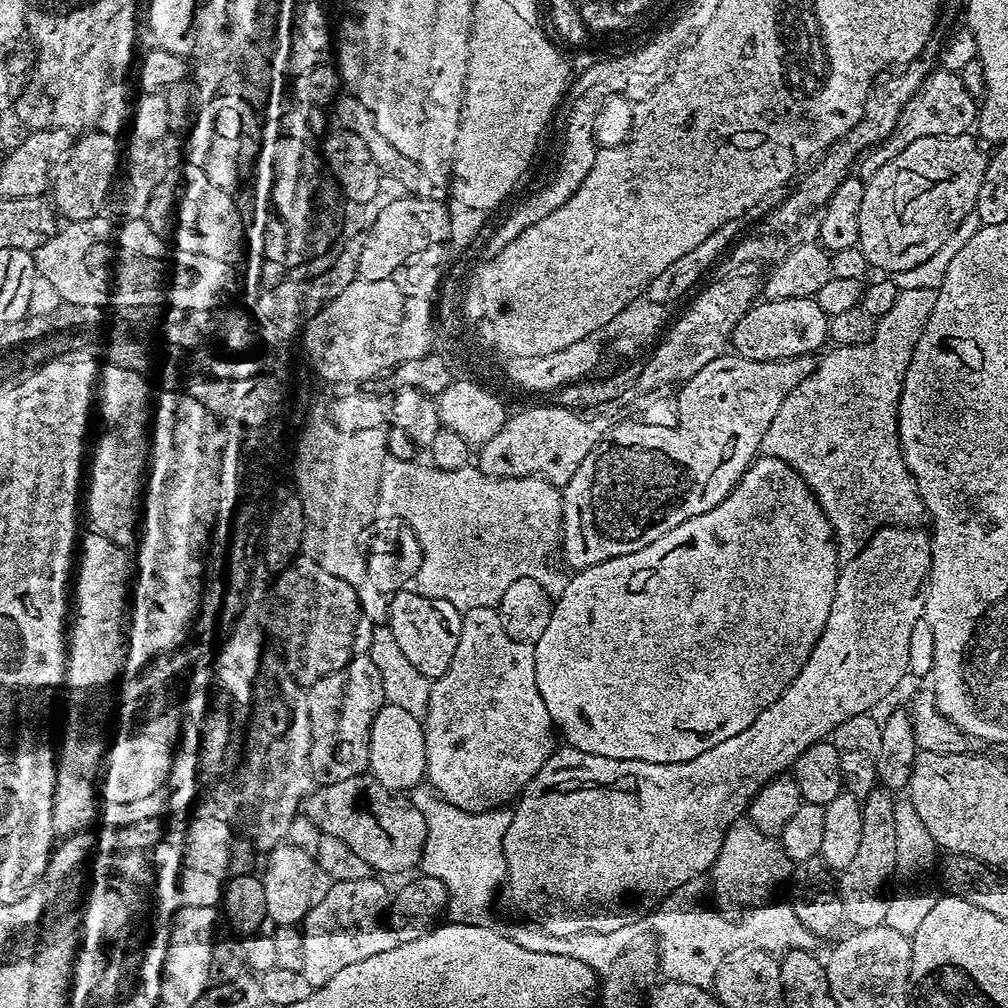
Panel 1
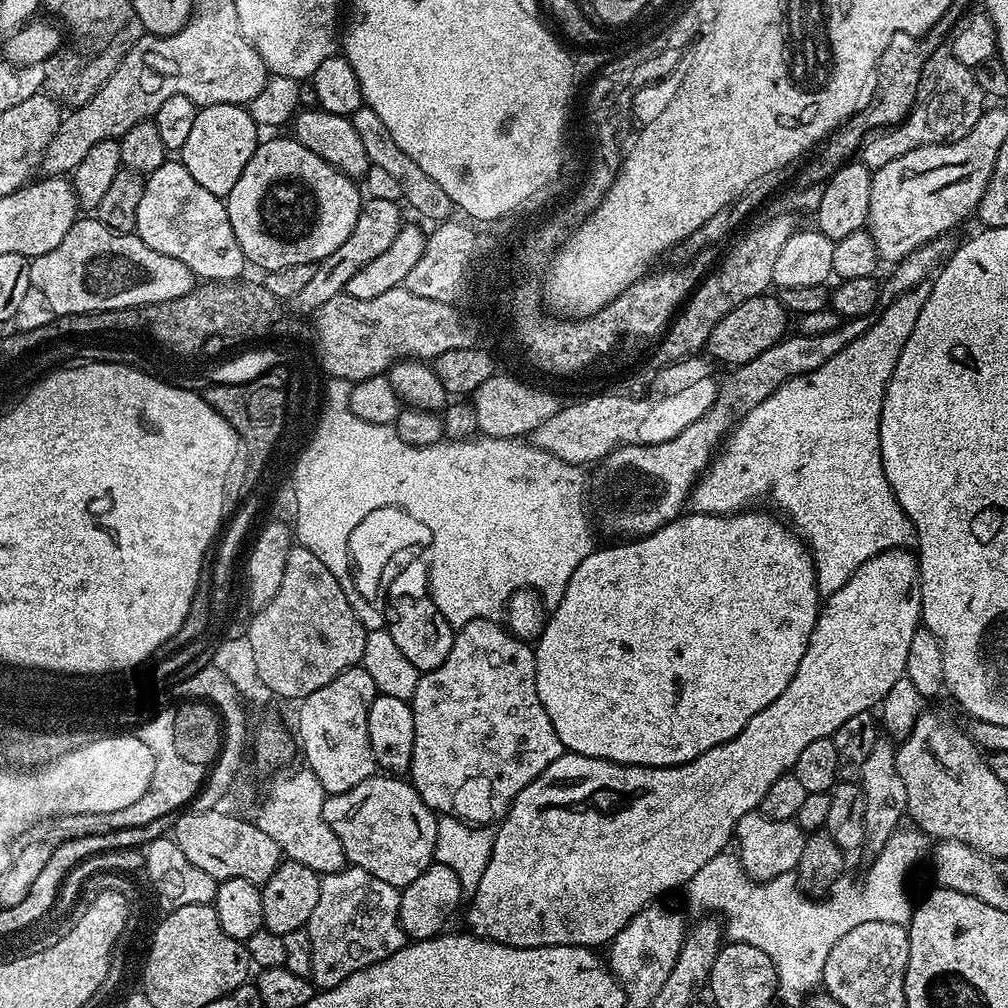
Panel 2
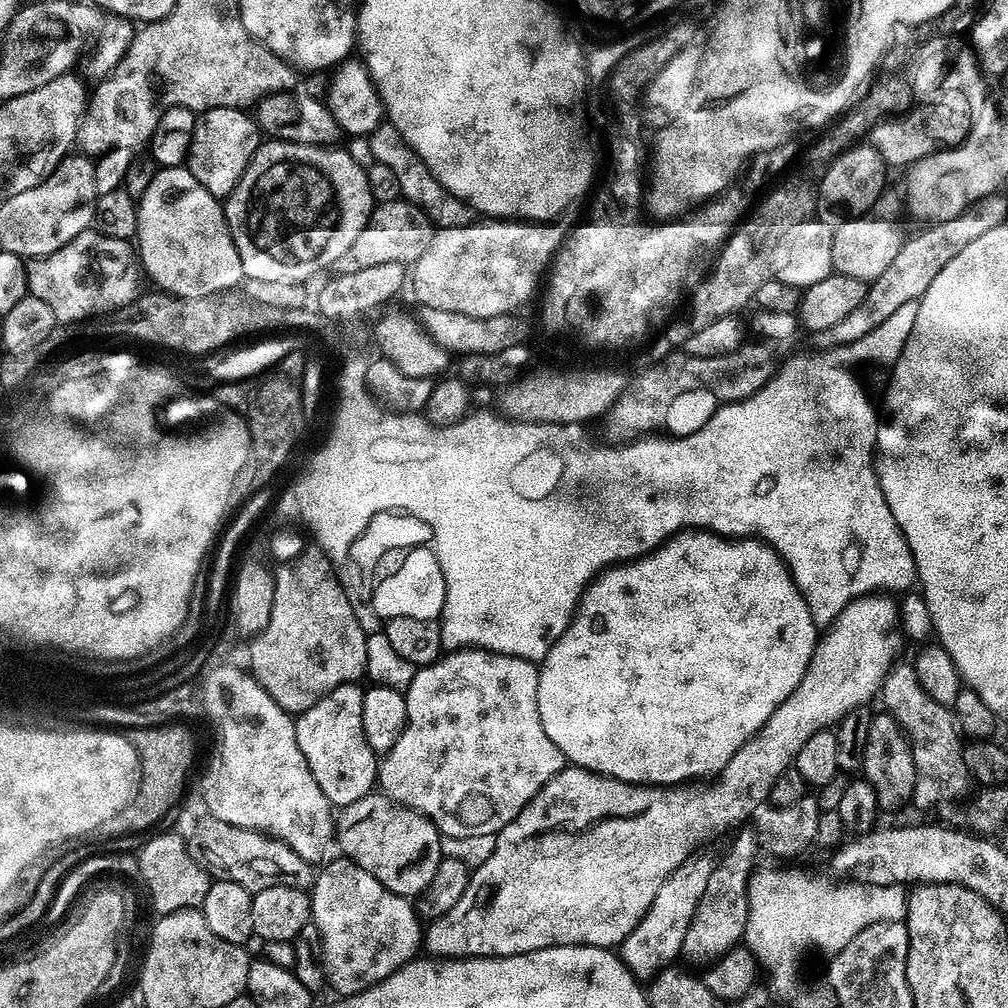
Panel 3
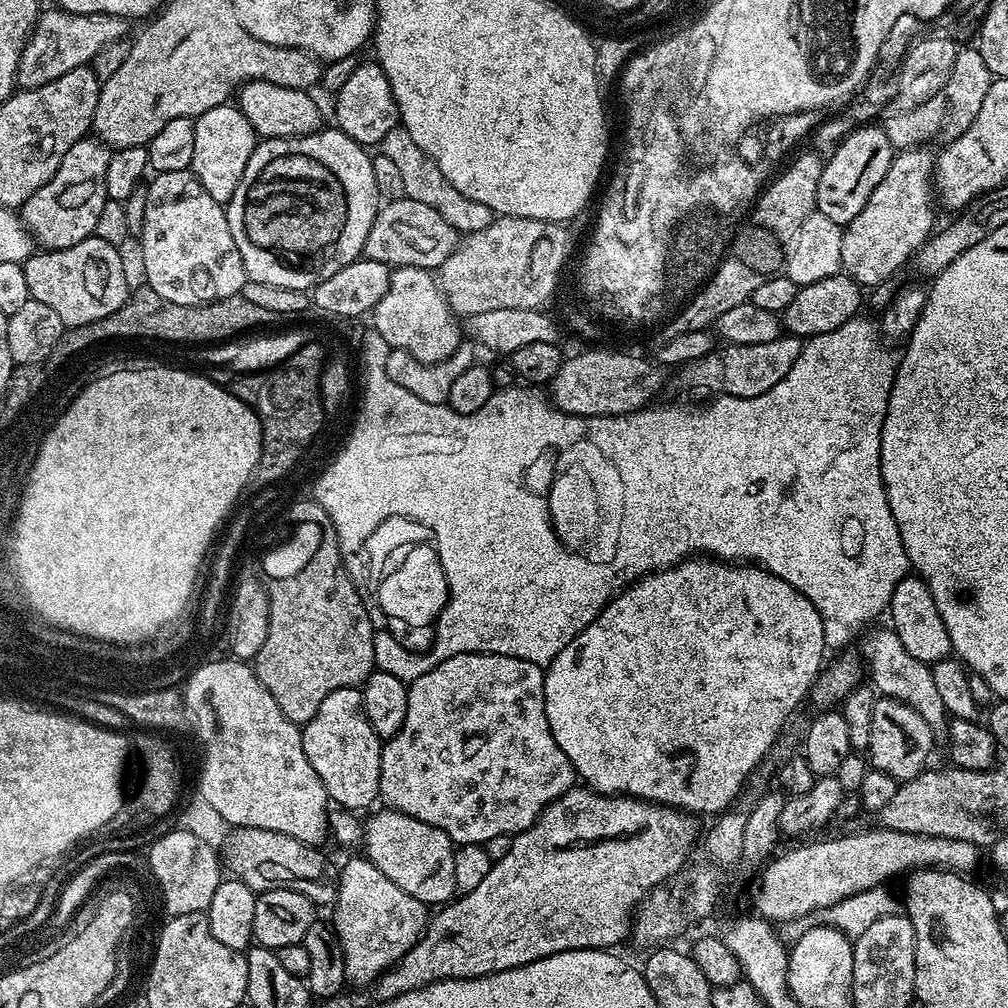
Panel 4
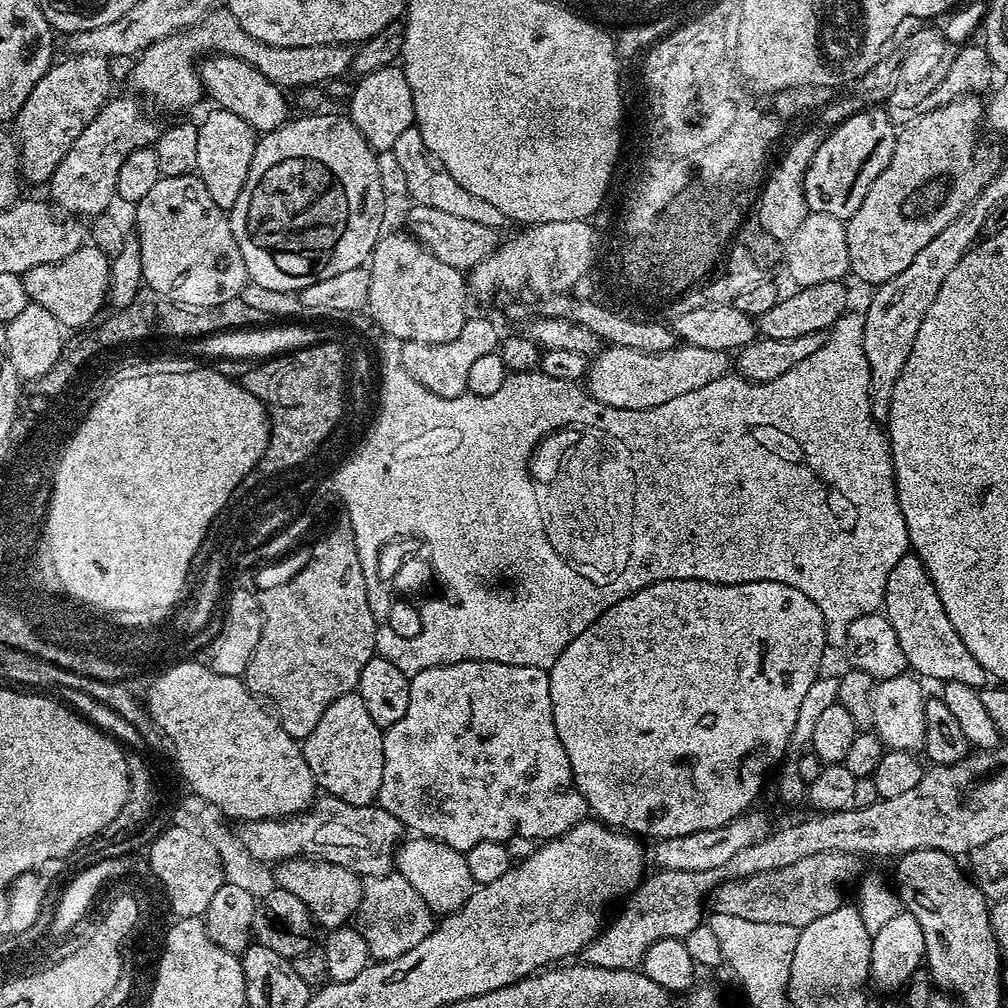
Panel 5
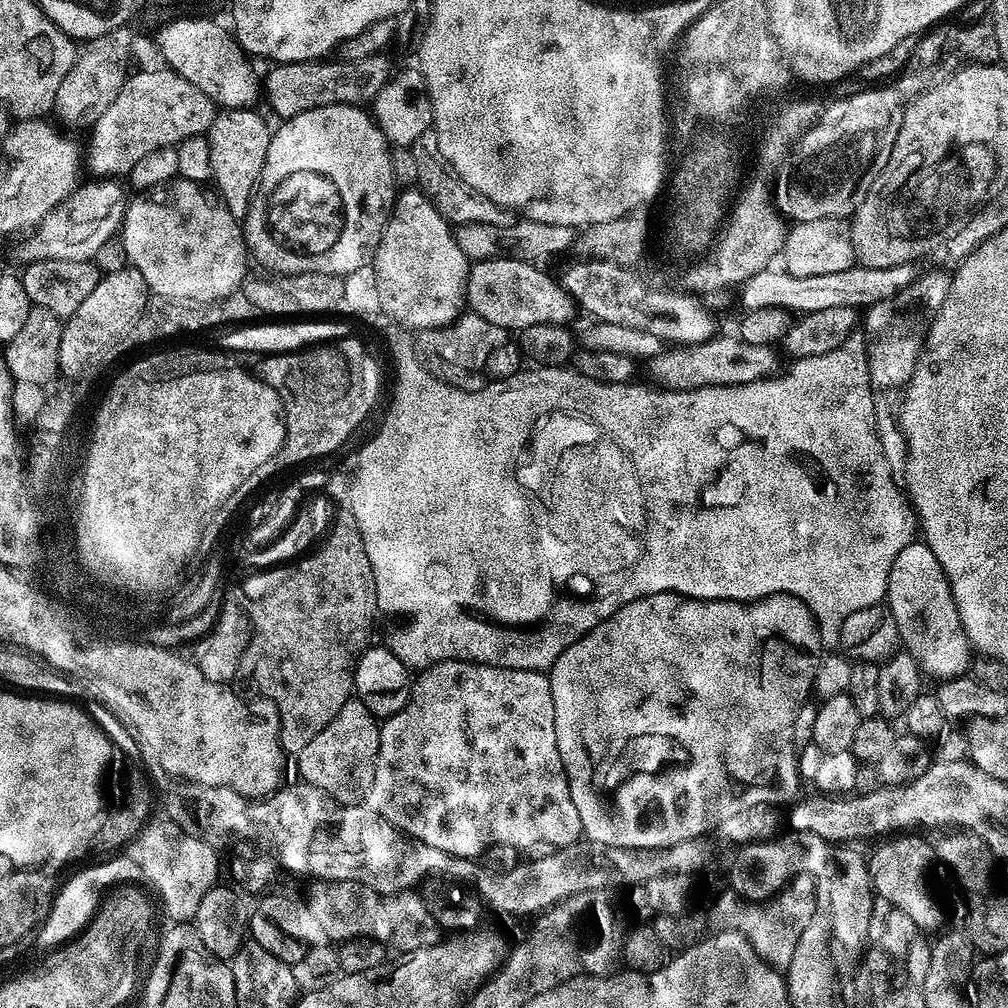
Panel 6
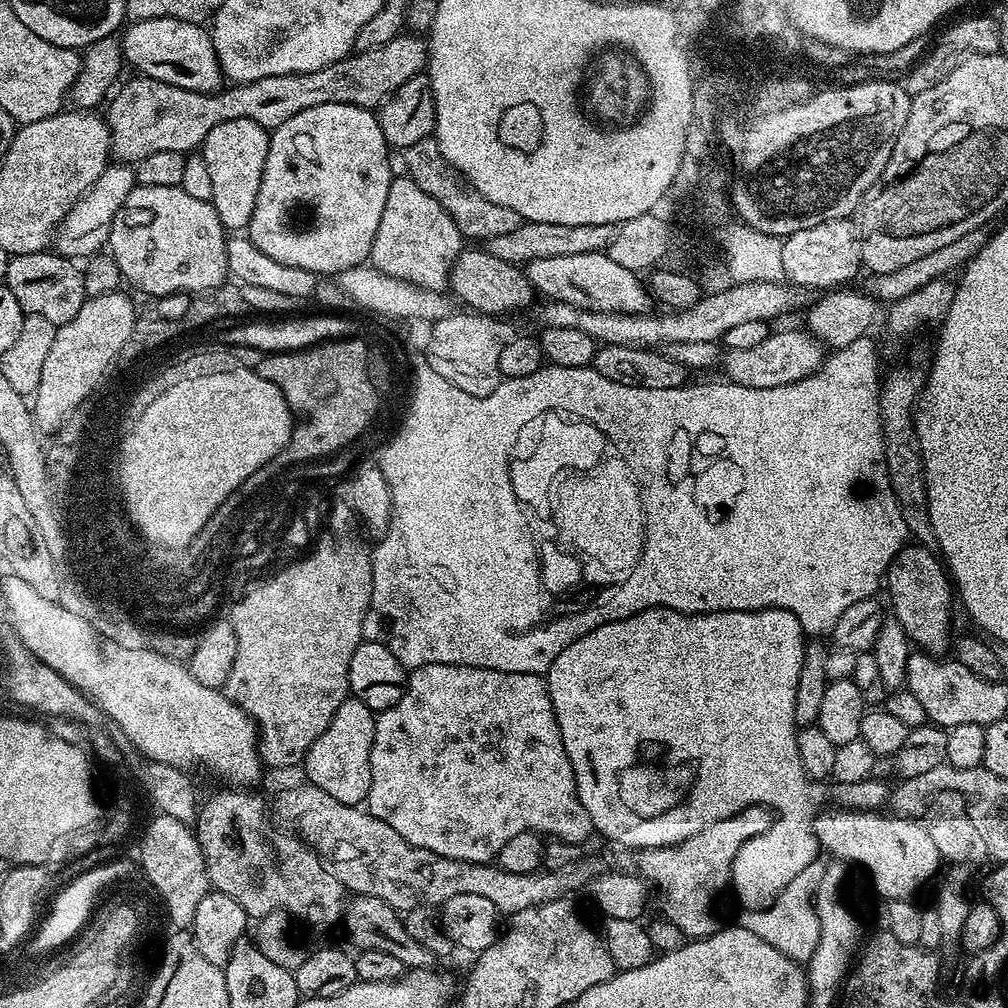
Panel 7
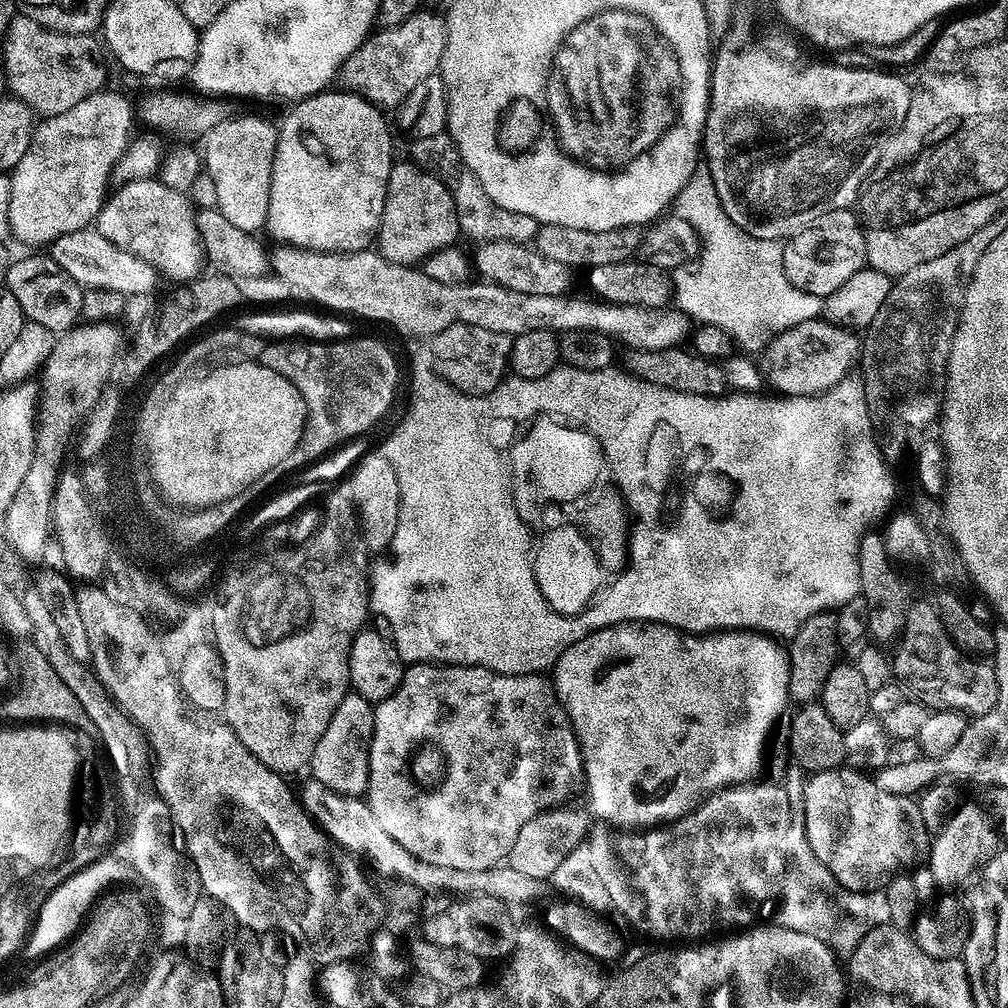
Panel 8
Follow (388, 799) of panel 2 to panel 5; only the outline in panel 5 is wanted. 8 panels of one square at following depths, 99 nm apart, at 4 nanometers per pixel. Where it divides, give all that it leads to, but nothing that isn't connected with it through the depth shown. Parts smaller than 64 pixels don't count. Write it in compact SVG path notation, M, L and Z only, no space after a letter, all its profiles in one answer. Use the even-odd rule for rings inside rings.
M416 834L410 839L413 840L405 839L394 853L394 868L399 879L414 886L414 890L422 894L426 906L432 913L447 914L458 911L474 891L464 853L430 837Z

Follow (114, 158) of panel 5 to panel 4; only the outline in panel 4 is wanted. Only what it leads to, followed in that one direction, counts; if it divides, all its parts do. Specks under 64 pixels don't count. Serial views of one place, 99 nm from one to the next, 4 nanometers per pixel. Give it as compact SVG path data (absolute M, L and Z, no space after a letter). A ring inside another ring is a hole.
M95 138L74 142L66 150L66 158L58 166L54 178L42 186L25 202L22 209L24 227L28 235L41 249L65 248L82 242L95 233L95 224L102 208L107 203L106 166L110 166L113 149Z

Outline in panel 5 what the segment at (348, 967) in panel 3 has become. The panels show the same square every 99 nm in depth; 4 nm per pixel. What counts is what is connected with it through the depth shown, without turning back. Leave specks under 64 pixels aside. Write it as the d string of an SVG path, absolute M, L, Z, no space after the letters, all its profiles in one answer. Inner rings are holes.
M395 875L369 876L360 889L360 909L355 914L354 924L365 939L369 957L379 962L402 958L406 950L414 950L422 938L432 933L434 913L428 909L422 894L418 894L414 886L398 882Z

